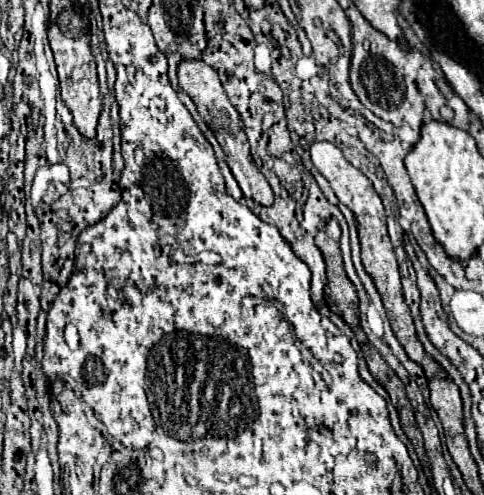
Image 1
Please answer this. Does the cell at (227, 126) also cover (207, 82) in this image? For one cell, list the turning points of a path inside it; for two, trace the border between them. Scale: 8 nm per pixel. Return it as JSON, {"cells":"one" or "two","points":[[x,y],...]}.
{"cells":"one","points":[[210,105]]}

